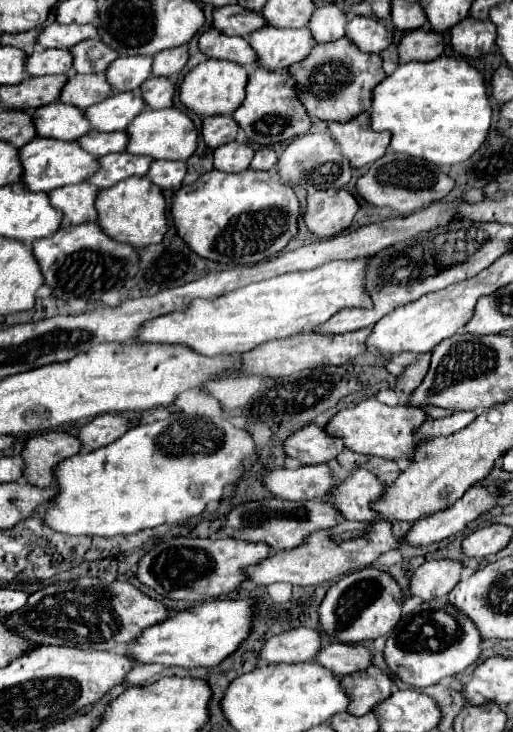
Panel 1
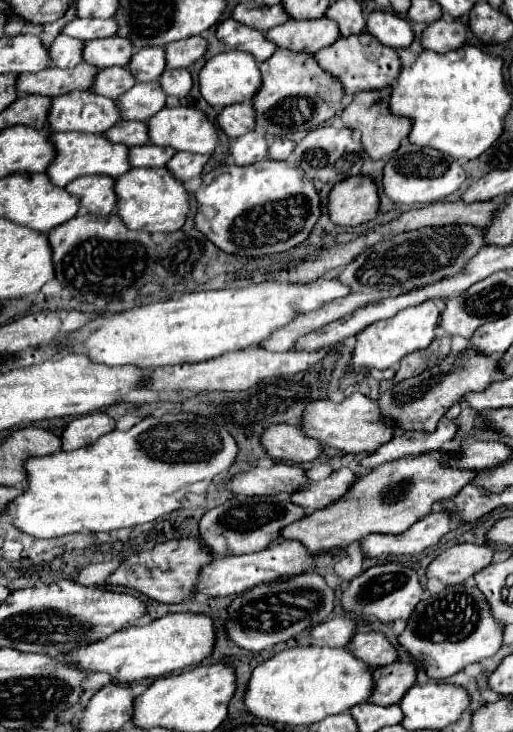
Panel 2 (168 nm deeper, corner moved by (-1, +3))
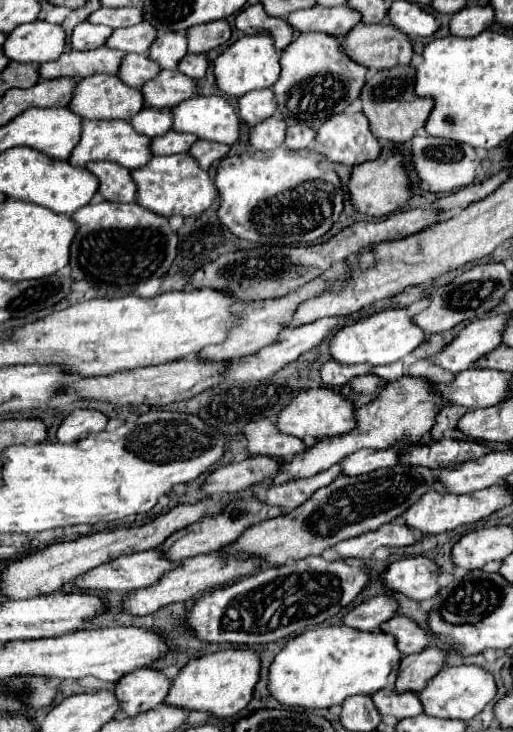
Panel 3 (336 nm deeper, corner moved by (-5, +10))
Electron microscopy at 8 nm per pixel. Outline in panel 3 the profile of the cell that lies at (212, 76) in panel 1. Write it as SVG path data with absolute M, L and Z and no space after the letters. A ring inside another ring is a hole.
M267 33L259 35L245 35L229 45L217 59L215 59L215 79L221 91L233 97L243 97L249 91L271 87L281 73L279 65L279 51L275 49L275 41Z

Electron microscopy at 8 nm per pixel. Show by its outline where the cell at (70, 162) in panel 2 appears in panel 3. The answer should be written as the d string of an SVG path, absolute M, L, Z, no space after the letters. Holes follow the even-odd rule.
M83 121L81 141L73 149L69 163L87 165L89 161L113 161L127 169L139 169L139 163L147 165L151 157L151 139L137 133L129 121Z

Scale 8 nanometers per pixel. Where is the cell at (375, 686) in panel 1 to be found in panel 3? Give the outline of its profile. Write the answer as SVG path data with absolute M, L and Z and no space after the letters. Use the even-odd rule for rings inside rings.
M427 647L421 653L413 653L403 657L399 665L399 677L395 683L395 689L409 689L409 691L421 691L425 685L445 667L447 651L439 647Z

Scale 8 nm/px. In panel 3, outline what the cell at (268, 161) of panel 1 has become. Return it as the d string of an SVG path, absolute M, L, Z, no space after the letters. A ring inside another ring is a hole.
M291 125L285 137L285 147L307 149L313 139L315 139L315 129L311 129L309 125Z

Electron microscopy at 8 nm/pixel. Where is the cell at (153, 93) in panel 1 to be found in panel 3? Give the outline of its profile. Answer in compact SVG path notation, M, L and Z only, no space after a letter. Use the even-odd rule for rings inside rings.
M189 53L179 63L179 71L193 79L201 79L205 75L207 67L209 67L209 61L207 61L205 53Z

